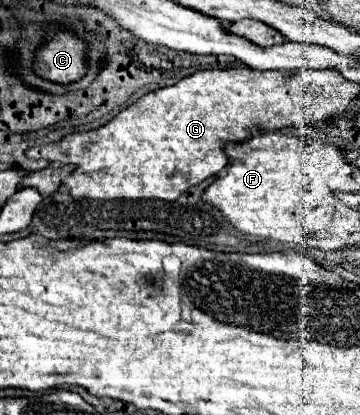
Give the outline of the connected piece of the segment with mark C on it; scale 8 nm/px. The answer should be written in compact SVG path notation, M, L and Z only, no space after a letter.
M62 33L36 51L34 71L44 79L66 85L84 75L84 57L86 43L74 35Z

